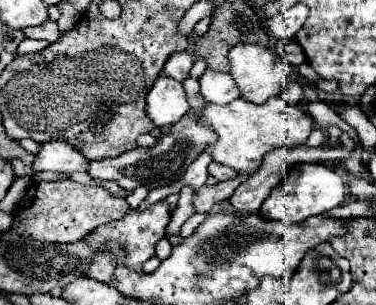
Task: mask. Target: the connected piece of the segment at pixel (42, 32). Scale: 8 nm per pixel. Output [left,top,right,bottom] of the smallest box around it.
[24,19,62,43]

